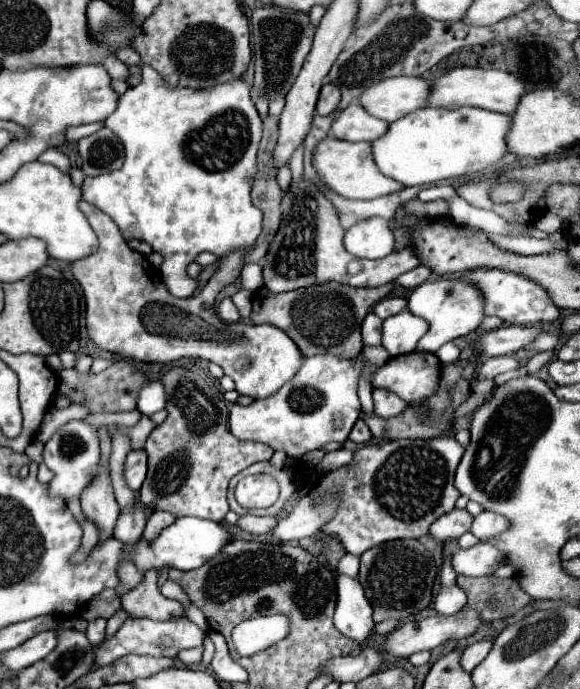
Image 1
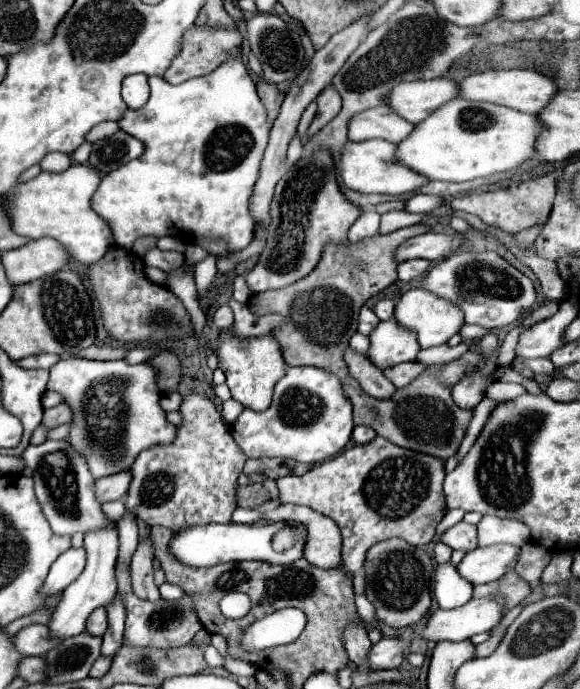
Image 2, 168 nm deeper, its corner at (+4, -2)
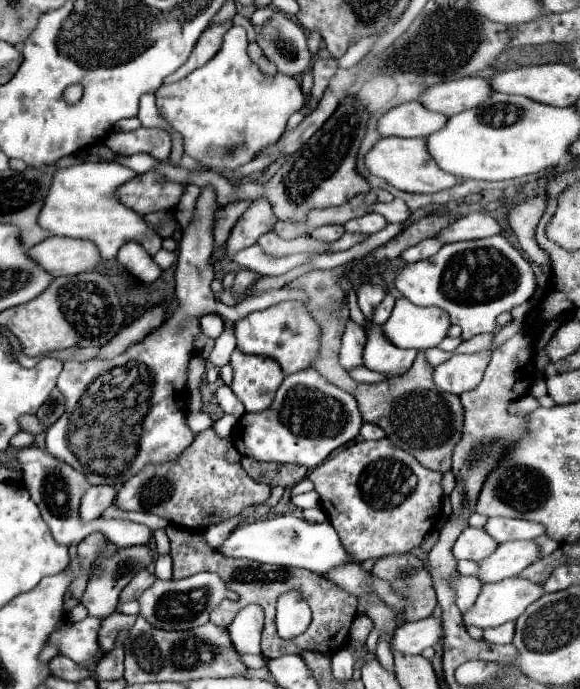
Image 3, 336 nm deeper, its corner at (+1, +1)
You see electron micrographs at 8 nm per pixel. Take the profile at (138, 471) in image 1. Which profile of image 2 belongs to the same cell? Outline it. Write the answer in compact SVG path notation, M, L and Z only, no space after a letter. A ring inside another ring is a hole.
M122 471L122 473L98 479L96 487L94 487L98 503L122 499L126 495L126 491L128 491L128 485L130 485L130 471Z

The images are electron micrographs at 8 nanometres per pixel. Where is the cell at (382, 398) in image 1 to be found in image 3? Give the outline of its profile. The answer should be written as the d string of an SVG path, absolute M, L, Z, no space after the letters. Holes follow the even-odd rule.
M349 320L341 342L341 354L339 354L341 366L345 370L363 366L363 348L365 348L365 330Z

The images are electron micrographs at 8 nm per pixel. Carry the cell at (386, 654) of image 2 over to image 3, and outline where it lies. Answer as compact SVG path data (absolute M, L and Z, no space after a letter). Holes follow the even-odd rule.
M433 616L421 622L403 622L393 634L391 650L405 656L415 656L421 654L425 648L433 646L441 636L441 622L437 622Z

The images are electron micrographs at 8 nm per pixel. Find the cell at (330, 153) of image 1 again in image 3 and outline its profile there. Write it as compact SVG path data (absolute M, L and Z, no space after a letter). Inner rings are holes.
M381 138L365 154L365 168L369 170L369 174L387 180L397 190L415 192L415 194L441 192L441 190L447 190L453 184L459 184L463 180L459 176L447 174L441 168L437 168L435 160L427 152L425 138Z

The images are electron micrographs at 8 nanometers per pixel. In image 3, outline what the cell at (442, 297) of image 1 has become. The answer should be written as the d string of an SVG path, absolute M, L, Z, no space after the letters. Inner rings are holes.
M399 298L393 314L383 324L385 336L399 348L415 348L405 344L417 344L415 350L427 350L437 346L449 332L451 320L441 308L425 308Z

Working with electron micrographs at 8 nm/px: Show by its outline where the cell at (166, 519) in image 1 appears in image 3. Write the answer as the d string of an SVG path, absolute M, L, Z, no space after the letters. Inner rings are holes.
M147 568L139 570L139 572L133 576L133 580L123 588L119 600L121 600L121 602L125 602L125 600L135 600L141 592L145 592L149 586L153 586L155 580L157 580L157 576L151 574Z

